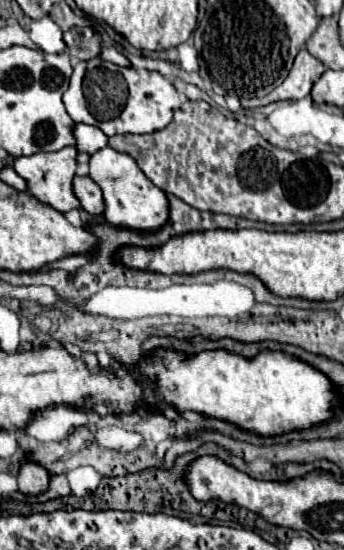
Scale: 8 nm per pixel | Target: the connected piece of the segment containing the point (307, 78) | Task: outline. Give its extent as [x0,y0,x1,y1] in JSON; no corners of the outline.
[244,49,326,109]

